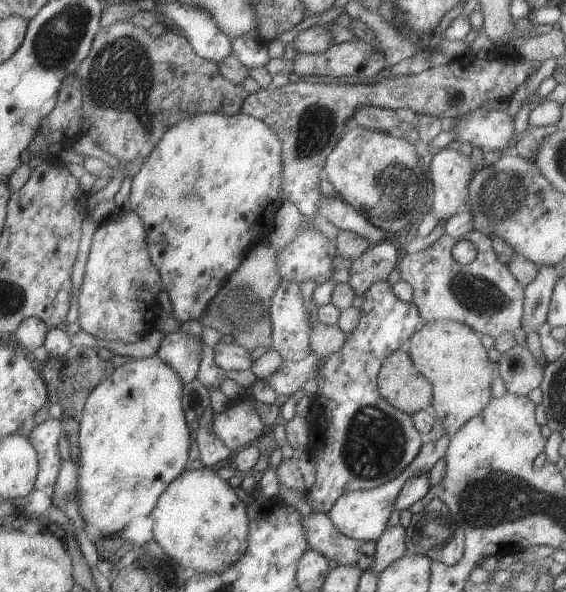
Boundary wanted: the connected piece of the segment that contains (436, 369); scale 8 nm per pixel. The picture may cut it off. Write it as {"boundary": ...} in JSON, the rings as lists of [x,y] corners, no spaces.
{"boundary":[[[450,319],[430,320],[423,322],[423,326],[412,333],[404,346],[414,369],[432,385],[430,407],[448,437],[490,403],[492,363],[481,343],[481,336],[467,325]]]}

